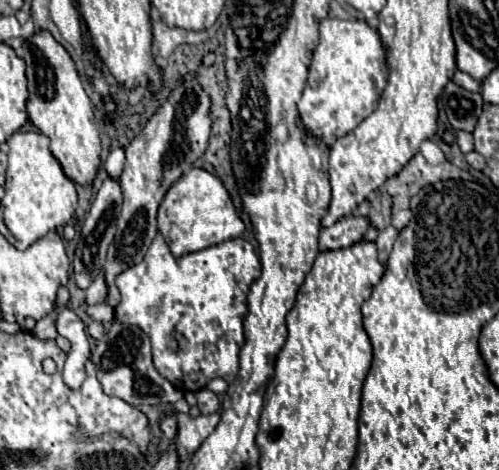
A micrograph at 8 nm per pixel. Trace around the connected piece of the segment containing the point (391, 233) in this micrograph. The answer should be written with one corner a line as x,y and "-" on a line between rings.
389,225
387,229
383,229
383,231
379,231
379,237
377,237
377,251
379,251
379,261
381,263
385,263
387,261
387,257
389,257
389,253
391,253
391,247
393,247
393,243
395,243
395,239
397,239
397,235
399,235
399,231
393,227
393,225

